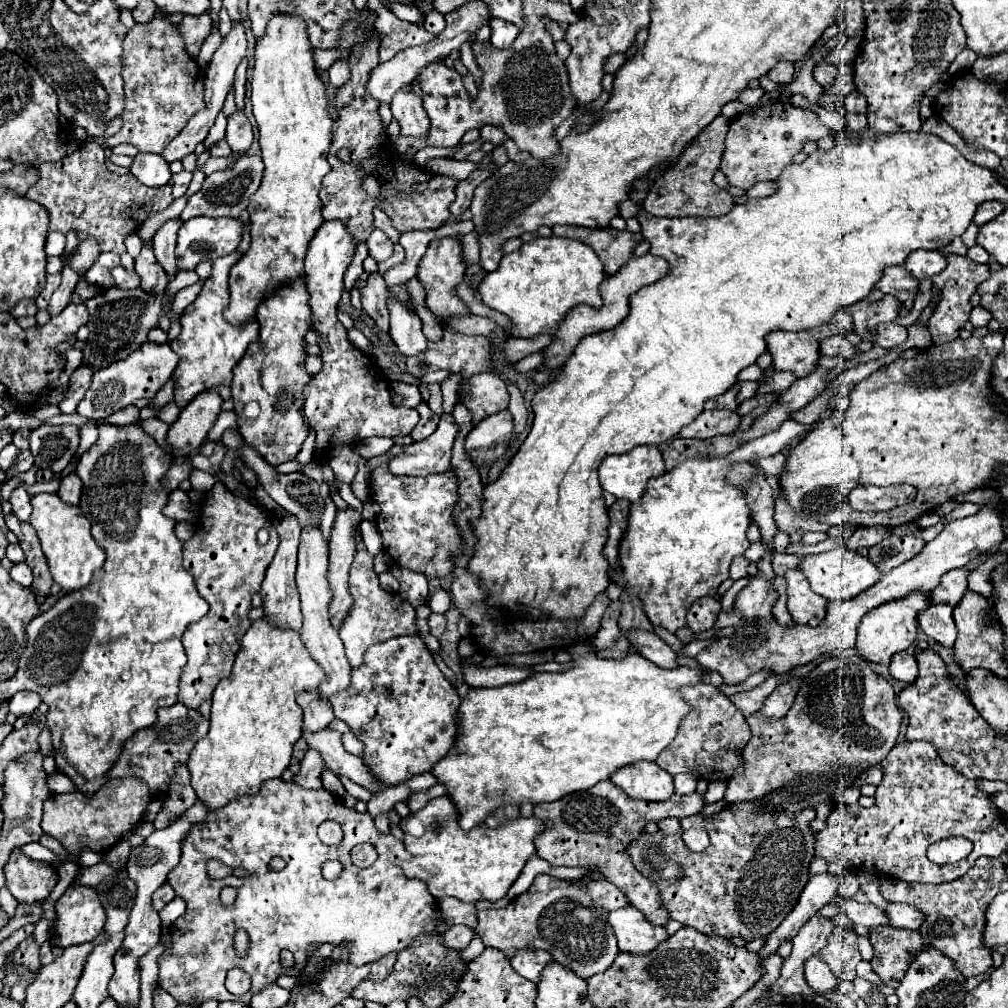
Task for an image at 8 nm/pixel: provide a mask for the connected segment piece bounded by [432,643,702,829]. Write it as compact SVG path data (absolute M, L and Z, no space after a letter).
M581 643L568 648L568 651L572 653L572 661L574 661L574 665L568 671L562 671L562 673L534 673L530 679L524 679L522 683L512 683L512 685L504 685L504 687L498 687L498 689L470 689L466 693L466 697L462 697L460 707L458 707L458 713L454 717L456 729L458 729L456 741L450 747L450 751L446 753L446 757L442 757L432 767L432 775L438 779L438 783L442 783L446 787L448 797L458 807L458 813L460 813L460 817L458 817L460 823L458 825L462 829L470 829L470 827L476 827L478 823L484 823L486 813L490 813L492 809L500 807L502 803L504 805L508 805L510 801L516 803L516 805L522 805L526 801L530 801L534 805L536 803L542 803L542 801L544 803L550 803L550 801L556 801L556 799L560 799L564 795L570 795L574 791L590 789L596 783L608 779L610 773L614 769L622 767L622 765L636 763L636 761L656 761L656 757L660 755L660 751L664 751L672 743L672 739L676 737L676 731L678 731L678 725L680 725L682 717L690 711L690 705L680 695L680 687L700 683L702 681L700 679L700 671L692 671L688 667L660 669L658 665L650 663L648 659L644 659L638 653L630 653L622 661L616 661L616 659L600 659L596 653L589 651L588 645L588 643Z

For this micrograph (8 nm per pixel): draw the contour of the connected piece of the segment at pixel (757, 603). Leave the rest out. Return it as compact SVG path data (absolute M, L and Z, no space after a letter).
M764 555L758 563L758 575L748 579L748 585L738 593L734 603L742 611L744 619L752 621L772 615L772 605L778 597L772 585L774 577L776 573L772 569L772 555Z

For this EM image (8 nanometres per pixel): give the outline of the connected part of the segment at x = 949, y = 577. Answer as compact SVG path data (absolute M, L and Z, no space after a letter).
M952 569L952 571L948 571L940 579L940 585L934 591L930 591L932 605L948 603L948 605L954 607L962 599L962 595L966 593L966 575L968 575L966 569Z

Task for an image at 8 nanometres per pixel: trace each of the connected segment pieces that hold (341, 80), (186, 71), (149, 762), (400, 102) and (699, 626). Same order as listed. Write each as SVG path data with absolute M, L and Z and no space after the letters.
M340 59L338 63L334 63L328 71L330 75L330 85L332 87L340 87L350 79L350 69L348 69L348 59Z
M156 13L156 17L148 25L138 25L128 31L122 51L122 79L124 79L124 93L126 93L126 107L122 113L122 129L108 137L108 147L116 147L120 143L130 143L146 153L162 153L164 147L186 127L190 117L204 107L204 71L196 65L196 61L186 53L182 35L176 25L164 19L164 13Z
M176 703L172 707L158 711L158 723L154 723L148 729L136 731L126 743L120 753L120 759L116 765L108 771L108 777L140 777L150 789L154 797L164 797L168 791L168 785L174 777L174 763L182 761L186 763L190 757L190 751L194 749L196 741L202 739L208 733L210 721L200 715L196 709L188 709L182 703Z
M402 87L402 91L398 91L398 95L394 95L392 103L392 115L398 119L400 127L402 127L402 135L426 135L430 129L430 121L428 115L422 107L422 99L420 95L414 95L410 91L410 87Z
M702 597L702 599L698 599L690 607L690 611L688 611L688 627L694 633L714 629L718 611L720 611L720 601L718 599L714 599L714 597Z

